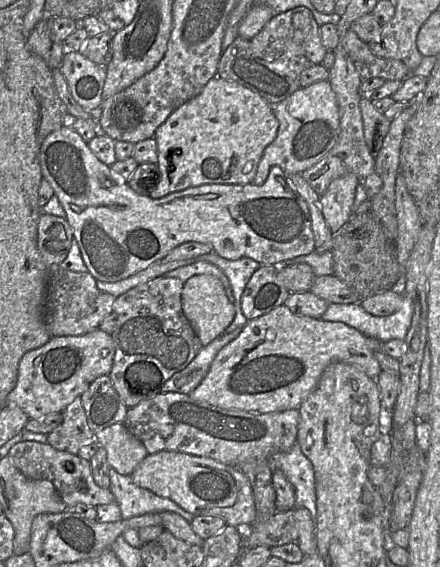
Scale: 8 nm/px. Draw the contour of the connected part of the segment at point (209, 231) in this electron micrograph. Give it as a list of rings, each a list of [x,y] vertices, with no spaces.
[[[71,120],[44,139],[39,160],[43,178],[51,184],[54,195],[65,209],[87,271],[99,282],[113,283],[126,279],[190,241],[210,245],[213,252],[225,259],[248,257],[261,265],[285,265],[283,263],[307,255],[315,248],[308,205],[279,166],[270,169],[261,185],[203,184],[154,199],[134,191],[110,165],[102,162],[72,127]]]

